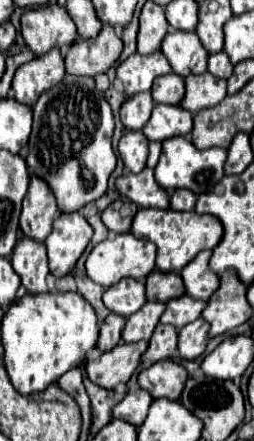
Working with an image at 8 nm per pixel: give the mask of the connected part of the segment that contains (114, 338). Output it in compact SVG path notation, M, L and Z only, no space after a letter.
M109 314L105 318L105 322L101 324L101 330L99 330L99 340L97 340L97 348L101 352L107 352L111 348L115 348L121 340L121 330L125 326L125 318L123 316L117 316L117 314Z

